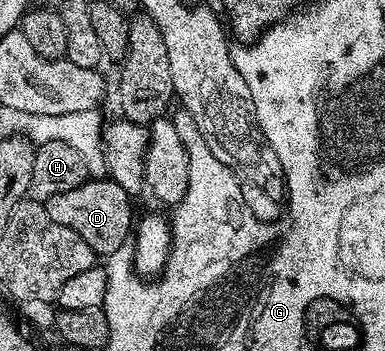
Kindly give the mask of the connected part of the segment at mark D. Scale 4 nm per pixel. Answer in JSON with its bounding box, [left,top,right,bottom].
[44,178,135,254]

